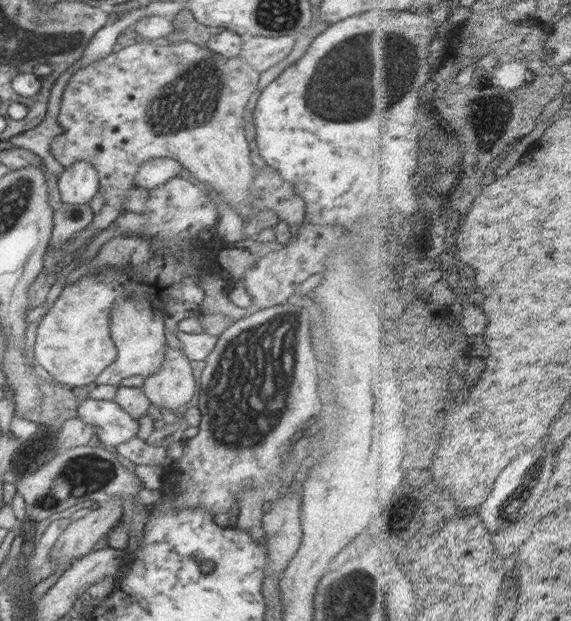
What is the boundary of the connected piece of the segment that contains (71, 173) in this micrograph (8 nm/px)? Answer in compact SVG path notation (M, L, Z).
M76 161L64 169L58 185L63 204L90 204L100 189L98 171L87 161Z

